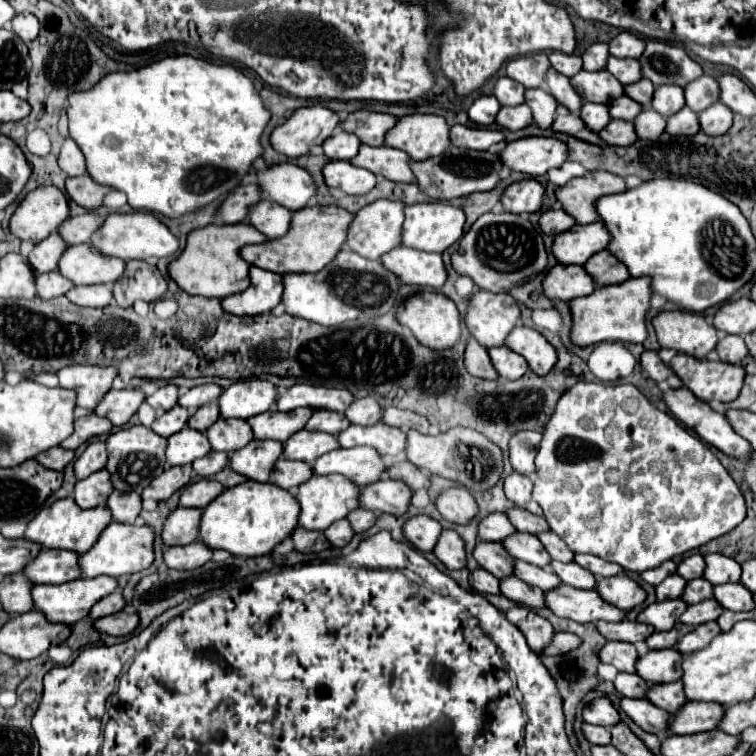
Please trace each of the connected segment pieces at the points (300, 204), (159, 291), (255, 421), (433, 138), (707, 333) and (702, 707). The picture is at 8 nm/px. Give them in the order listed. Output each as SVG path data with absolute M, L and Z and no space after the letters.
M272 164L256 172L256 176L264 194L292 212L304 208L316 192L312 176L294 164Z
M132 260L126 264L124 276L116 280L112 294L118 306L128 308L136 300L144 302L156 302L166 294L168 286L162 274L156 266L144 262L144 260Z
M296 408L292 412L276 412L268 410L260 416L248 418L256 440L278 440L284 442L288 436L296 434L304 428L306 420L310 420L312 408Z
M436 114L402 116L400 124L388 132L386 144L404 150L410 160L426 160L450 146L450 126Z
M660 312L652 318L652 326L662 348L674 348L694 358L706 358L718 344L716 328L694 312Z
M686 702L670 720L670 730L674 734L698 734L714 730L724 716L724 706L720 704L700 704Z

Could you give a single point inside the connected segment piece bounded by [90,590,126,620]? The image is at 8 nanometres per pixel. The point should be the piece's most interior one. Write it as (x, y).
(114, 603)

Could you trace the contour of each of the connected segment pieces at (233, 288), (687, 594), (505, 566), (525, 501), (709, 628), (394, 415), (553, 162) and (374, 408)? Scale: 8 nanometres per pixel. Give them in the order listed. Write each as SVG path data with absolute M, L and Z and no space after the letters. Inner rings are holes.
M246 222L232 226L208 224L204 228L196 228L188 234L182 254L168 264L168 274L184 292L204 298L226 298L230 294L244 292L250 286L248 278L250 264L242 260L238 252L244 244L262 244L262 242L266 242L266 236Z
M696 578L696 580L686 584L686 590L684 590L682 598L688 604L698 604L702 600L708 600L708 598L712 598L712 584L704 578Z
M478 542L474 548L474 558L476 562L494 574L498 580L504 580L512 576L512 556L508 556L506 548L502 544L492 544L492 542Z
M512 472L504 480L504 492L506 492L508 500L514 502L514 506L524 508L532 514L542 514L542 508L536 502L532 502L532 480L528 476Z
M706 622L706 624L700 624L694 632L686 634L682 640L678 640L676 644L676 650L684 656L688 656L688 652L696 652L700 648L704 648L706 644L710 644L710 640L714 636L718 636L722 630L718 626L718 622Z
M386 408L384 416L382 416L382 422L386 422L388 426L404 428L404 430L416 428L422 434L428 434L428 426L430 426L424 416L420 416L416 412L410 412L410 410L400 410L400 408Z
M532 136L508 142L502 152L498 152L504 166L514 172L522 172L528 176L542 176L550 168L560 168L566 160L566 144L558 138Z
M368 396L368 398L360 398L356 400L344 414L352 424L360 424L360 426L372 426L380 422L380 404L376 398Z

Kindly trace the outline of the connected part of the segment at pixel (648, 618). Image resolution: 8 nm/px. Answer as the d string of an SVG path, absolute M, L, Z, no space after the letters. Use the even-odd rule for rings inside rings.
M682 598L654 602L648 608L644 608L644 612L638 616L638 620L644 624L652 624L656 630L664 632L676 624L676 620L680 618L680 614L686 608L688 608L688 604Z

